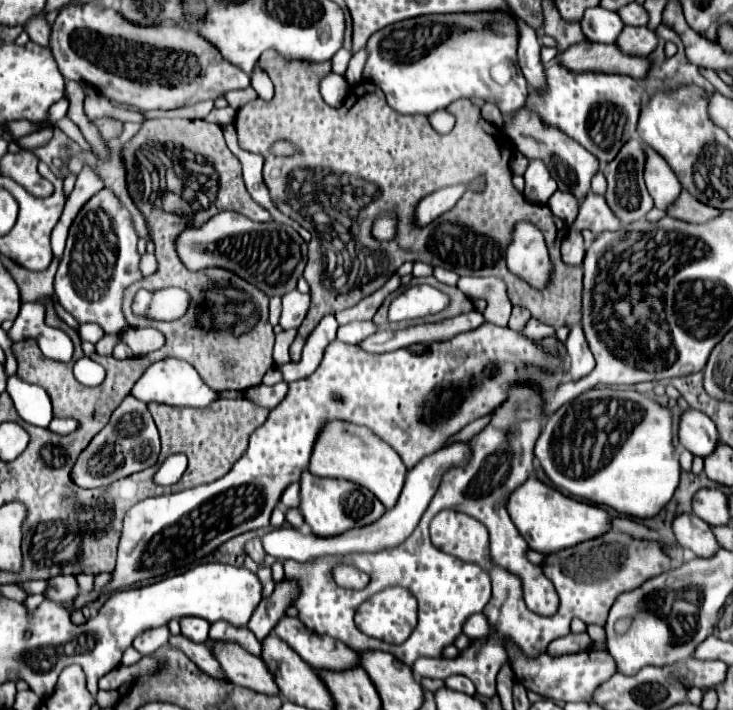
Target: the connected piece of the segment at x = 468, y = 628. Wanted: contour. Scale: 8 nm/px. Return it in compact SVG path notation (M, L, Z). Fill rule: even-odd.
M473 614L467 618L467 624L463 624L463 634L469 638L485 638L489 634L489 624L483 614Z

